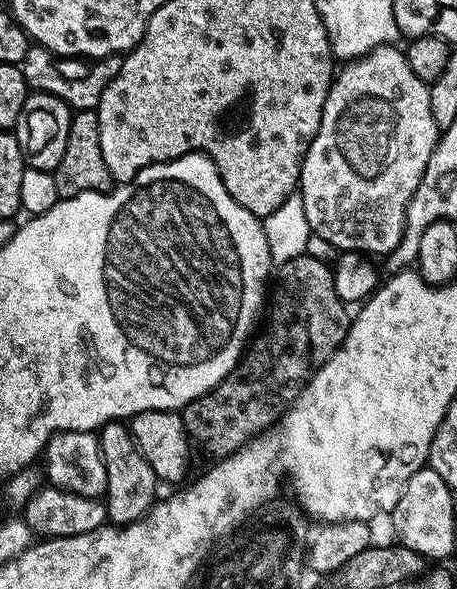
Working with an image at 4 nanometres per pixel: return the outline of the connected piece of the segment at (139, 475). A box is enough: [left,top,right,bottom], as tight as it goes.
[98,422,160,526]

